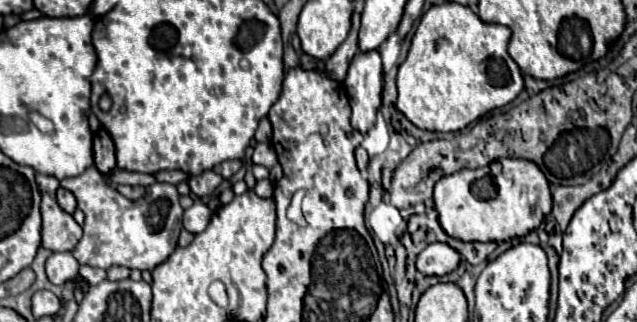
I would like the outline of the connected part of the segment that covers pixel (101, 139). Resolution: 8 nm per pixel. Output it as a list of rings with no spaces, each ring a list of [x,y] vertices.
[[[100,130],[94,136],[94,164],[102,174],[110,174],[116,168],[114,162],[114,144],[106,130]]]

